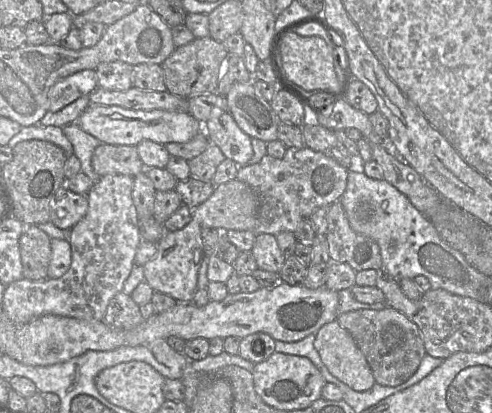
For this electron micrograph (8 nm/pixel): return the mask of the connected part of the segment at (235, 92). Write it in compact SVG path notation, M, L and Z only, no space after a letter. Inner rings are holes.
M252 81L235 83L225 98L228 112L243 132L266 143L278 139L281 121L270 102L254 88Z

